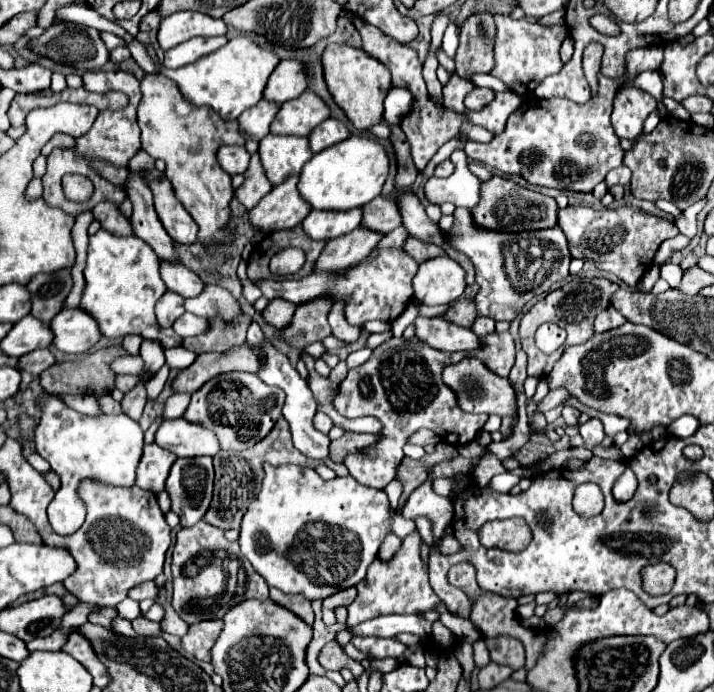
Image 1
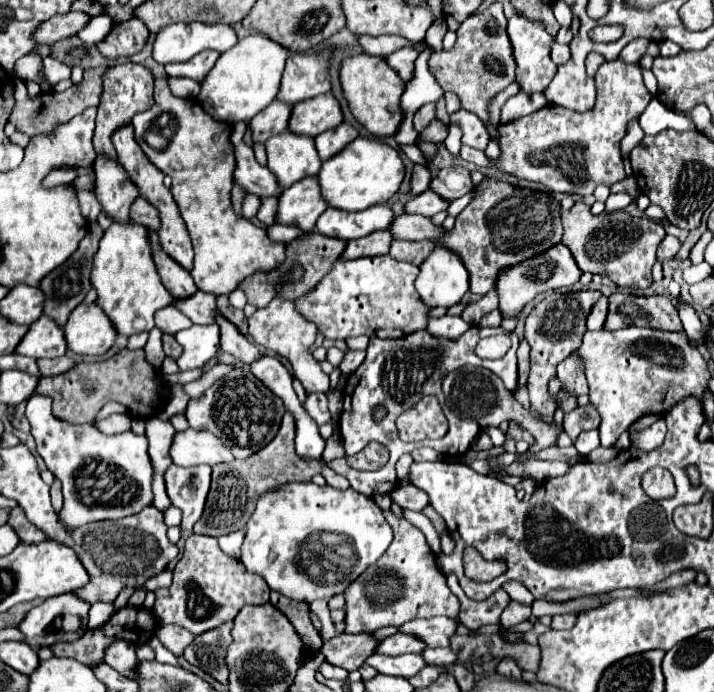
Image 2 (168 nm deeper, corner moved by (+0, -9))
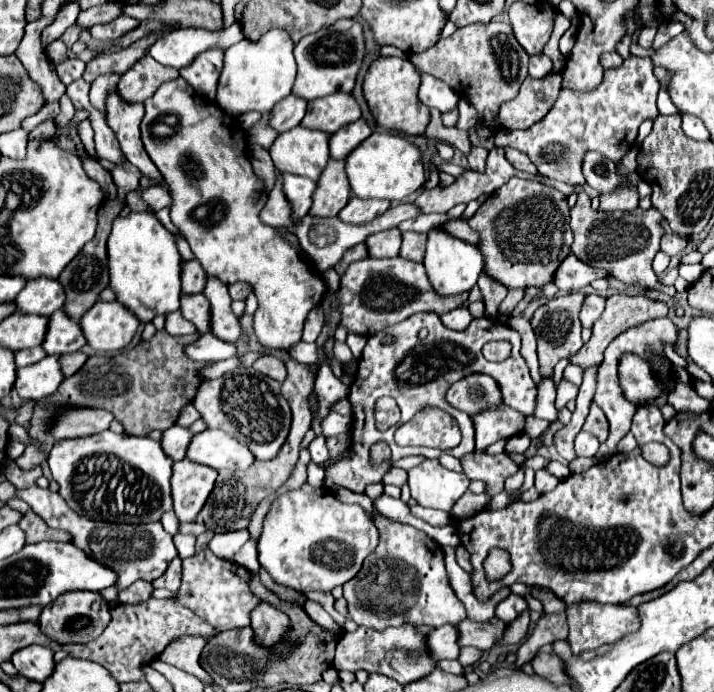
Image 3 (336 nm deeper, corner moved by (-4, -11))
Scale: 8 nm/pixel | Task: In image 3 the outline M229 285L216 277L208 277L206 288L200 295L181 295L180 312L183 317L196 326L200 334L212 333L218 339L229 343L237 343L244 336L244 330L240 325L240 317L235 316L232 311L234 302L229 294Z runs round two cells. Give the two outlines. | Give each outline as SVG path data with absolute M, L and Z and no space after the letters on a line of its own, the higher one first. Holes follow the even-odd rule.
M208 277L203 294L211 303L210 323L212 334L229 343L237 343L244 336L240 317L232 311L234 302L229 294L229 285L216 277Z
M202 293L200 295L181 295L180 312L183 317L196 326L200 334L212 333L210 314L211 303Z

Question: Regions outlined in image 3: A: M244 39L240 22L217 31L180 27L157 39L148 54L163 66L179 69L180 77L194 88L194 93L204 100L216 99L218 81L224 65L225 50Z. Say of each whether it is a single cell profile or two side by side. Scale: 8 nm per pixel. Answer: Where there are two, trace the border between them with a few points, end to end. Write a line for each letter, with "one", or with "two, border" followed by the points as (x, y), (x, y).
A: two, border (224, 50), (221, 47), (208, 47), (201, 51), (187, 65), (179, 69)

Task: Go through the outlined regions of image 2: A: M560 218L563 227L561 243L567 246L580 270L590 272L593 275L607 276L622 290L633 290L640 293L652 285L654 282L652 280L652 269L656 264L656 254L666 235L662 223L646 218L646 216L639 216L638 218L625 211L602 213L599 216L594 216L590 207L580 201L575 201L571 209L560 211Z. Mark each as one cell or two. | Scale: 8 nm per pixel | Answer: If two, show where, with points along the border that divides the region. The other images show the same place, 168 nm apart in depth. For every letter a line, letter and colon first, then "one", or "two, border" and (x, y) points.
A: one

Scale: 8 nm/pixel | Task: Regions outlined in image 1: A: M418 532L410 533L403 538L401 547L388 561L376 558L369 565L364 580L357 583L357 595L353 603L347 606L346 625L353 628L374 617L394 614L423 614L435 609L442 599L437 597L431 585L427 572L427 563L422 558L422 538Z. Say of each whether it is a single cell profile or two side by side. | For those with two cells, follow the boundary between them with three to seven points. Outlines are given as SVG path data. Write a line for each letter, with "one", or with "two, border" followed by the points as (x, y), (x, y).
A: one

